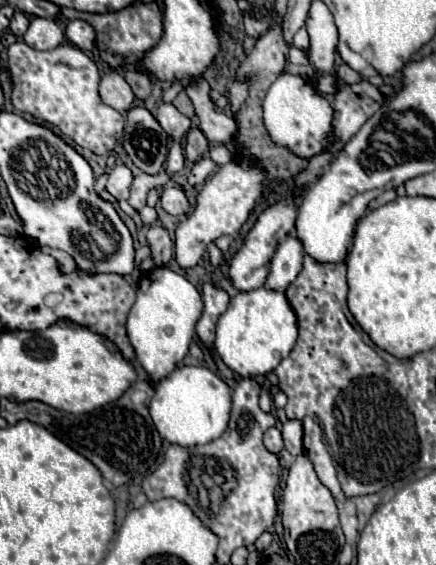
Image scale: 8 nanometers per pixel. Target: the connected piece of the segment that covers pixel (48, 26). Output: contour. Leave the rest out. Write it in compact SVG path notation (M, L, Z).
M34 18L24 34L24 42L36 50L54 50L62 40L64 32L52 18Z

